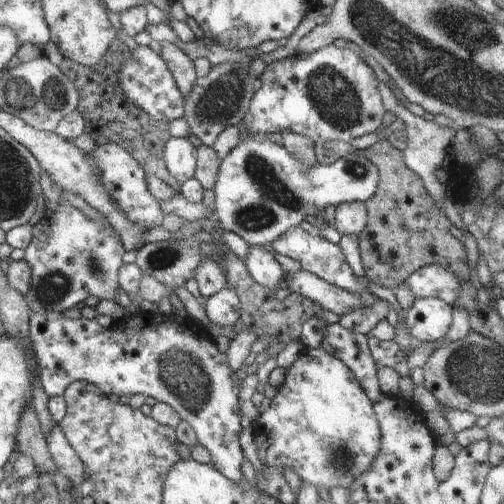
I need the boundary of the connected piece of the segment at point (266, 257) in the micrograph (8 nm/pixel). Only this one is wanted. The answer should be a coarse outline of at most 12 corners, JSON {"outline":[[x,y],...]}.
{"outline":[[251,246],[244,263],[257,284],[273,291],[284,271],[268,250]]}

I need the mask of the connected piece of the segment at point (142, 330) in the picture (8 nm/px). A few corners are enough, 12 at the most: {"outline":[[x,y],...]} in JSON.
{"outline":[[30,314],[48,397],[170,406],[244,482],[235,372],[192,319]]}

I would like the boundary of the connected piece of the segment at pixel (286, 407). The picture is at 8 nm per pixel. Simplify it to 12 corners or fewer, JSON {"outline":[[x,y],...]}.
{"outline":[[301,352],[253,424],[264,466],[350,488],[382,432],[348,366]]}

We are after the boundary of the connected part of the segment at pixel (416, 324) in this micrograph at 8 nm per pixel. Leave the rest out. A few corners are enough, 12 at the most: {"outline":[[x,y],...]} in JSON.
{"outline":[[420,298],[405,311],[415,341],[444,338],[453,306]]}

